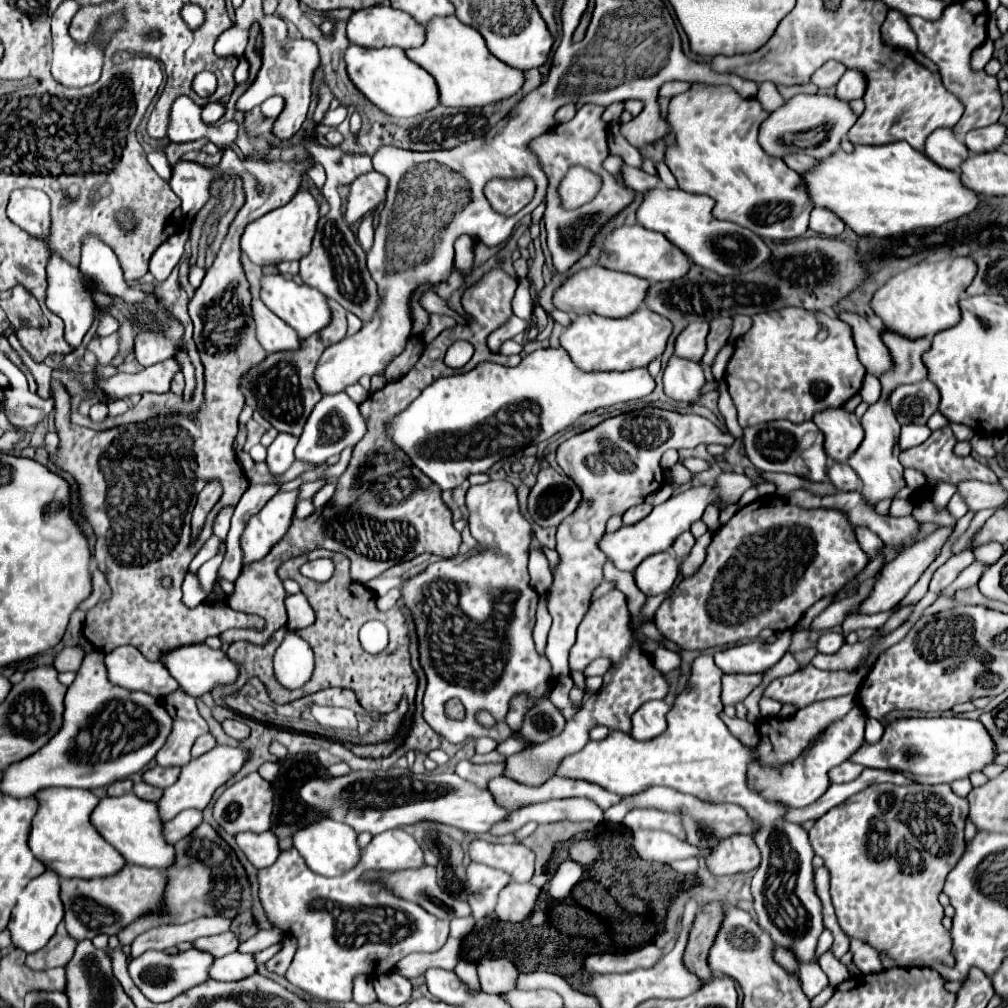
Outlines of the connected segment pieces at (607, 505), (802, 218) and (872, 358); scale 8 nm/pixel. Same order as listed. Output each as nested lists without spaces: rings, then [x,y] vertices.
[[[644,408],[608,418],[592,430],[576,434],[560,444],[556,460],[582,490],[582,502],[558,526],[556,550],[560,554],[560,564],[554,572],[554,584],[548,588],[548,610],[554,622],[546,642],[546,658],[552,664],[552,674],[556,680],[568,676],[568,652],[574,646],[576,628],[590,606],[594,588],[604,578],[602,568],[606,558],[600,552],[598,542],[604,534],[608,518],[624,514],[628,508],[642,504],[648,494],[664,486],[666,478],[660,458],[668,448],[696,448],[698,444],[722,444],[730,448],[734,444],[734,436],[718,430],[710,420],[696,414]]]
[[[694,84],[688,92],[674,96],[668,104],[666,120],[676,136],[676,144],[666,148],[666,166],[678,180],[678,188],[684,192],[706,194],[716,200],[714,216],[750,228],[760,238],[792,240],[808,230],[808,218],[814,208],[808,192],[800,186],[802,178],[790,170],[780,158],[768,156],[758,142],[758,128],[768,118],[768,112],[756,98],[740,98],[726,86],[702,86]]]
[[[848,310],[838,312],[836,318],[840,318],[842,322],[846,322],[852,328],[854,344],[858,348],[858,358],[864,364],[868,374],[880,376],[888,368],[892,368],[892,356],[890,356],[888,348],[884,346],[884,342],[880,338],[880,330],[876,326],[872,326],[866,318],[862,318],[854,312],[848,312]]]

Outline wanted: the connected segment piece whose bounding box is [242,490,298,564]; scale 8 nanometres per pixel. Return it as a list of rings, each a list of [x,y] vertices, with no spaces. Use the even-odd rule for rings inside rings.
[[[298,490],[280,492],[262,508],[260,514],[256,514],[248,522],[242,534],[244,564],[262,560],[270,552],[270,548],[288,532],[296,502]]]

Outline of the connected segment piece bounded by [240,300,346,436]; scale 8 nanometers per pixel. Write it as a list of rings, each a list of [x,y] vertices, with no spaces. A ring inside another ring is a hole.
[[[328,300],[328,306],[332,308],[332,324],[328,324],[328,328],[322,328],[316,332],[316,336],[300,340],[300,348],[296,352],[266,354],[260,364],[254,364],[244,376],[240,376],[240,390],[244,394],[246,406],[260,412],[262,418],[266,418],[278,432],[300,436],[312,408],[322,398],[314,382],[316,362],[330,344],[336,344],[346,336],[346,310],[334,300]]]

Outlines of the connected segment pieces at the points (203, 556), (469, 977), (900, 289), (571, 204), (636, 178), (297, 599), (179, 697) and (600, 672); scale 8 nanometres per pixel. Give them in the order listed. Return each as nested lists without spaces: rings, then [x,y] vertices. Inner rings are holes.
[[[210,536],[208,540],[206,540],[206,544],[200,548],[200,552],[196,554],[196,558],[192,560],[192,564],[190,564],[190,572],[196,572],[206,560],[210,560],[214,554],[218,554],[218,546],[222,544],[222,540],[218,538],[218,536]]]
[[[460,960],[460,962],[456,964],[454,972],[456,972],[466,984],[470,984],[470,986],[478,986],[478,988],[480,988],[480,984],[478,984],[478,976],[476,976],[476,968],[474,968],[470,962]]]
[[[946,256],[938,262],[920,262],[894,274],[872,298],[872,310],[886,328],[908,338],[934,336],[960,322],[958,300],[976,276],[976,262],[968,256]]]
[[[574,166],[569,169],[567,177],[558,188],[564,208],[580,208],[584,202],[590,202],[600,190],[600,178],[586,172],[584,167]]]
[[[622,166],[622,178],[624,182],[634,190],[634,192],[646,192],[650,188],[656,188],[660,186],[660,178],[656,176],[650,176],[646,172],[642,172],[640,168],[632,168],[632,166]]]
[[[298,592],[298,594],[286,596],[284,604],[286,604],[286,612],[288,612],[288,628],[292,628],[292,630],[308,628],[308,626],[312,626],[316,622],[314,610],[308,604],[304,594]]]
[[[176,690],[172,692],[172,696],[164,696],[162,706],[172,716],[174,724],[164,748],[160,748],[160,752],[156,754],[156,762],[158,766],[182,768],[192,760],[190,748],[198,736],[208,732],[208,724],[200,716],[196,700],[188,696],[184,690]]]
[[[598,658],[598,660],[594,660],[588,668],[586,668],[586,676],[604,676],[606,672],[608,672],[608,668],[610,668],[610,660],[608,658]]]

